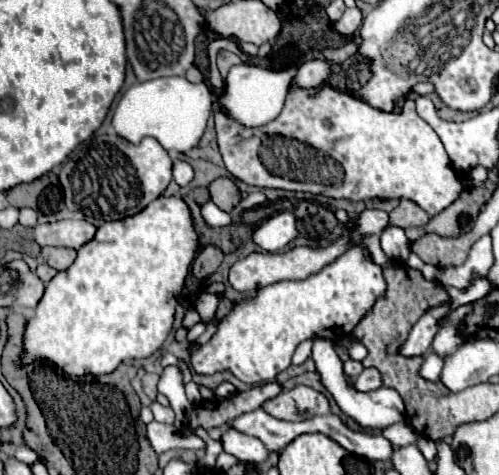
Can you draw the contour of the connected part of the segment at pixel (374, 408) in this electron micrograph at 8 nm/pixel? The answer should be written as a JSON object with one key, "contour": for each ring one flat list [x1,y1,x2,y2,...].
{"contour":[[315,338,313,340,313,354,311,354,311,358,315,362,315,368,317,368,319,376,321,376,321,384,331,392,331,396,337,402,337,406,341,408,341,412,345,416,349,416,351,420,355,420,361,428,383,430,383,428,387,428,391,424,397,424,397,422,405,420,405,406,403,406,403,400,401,400,397,390,381,386,381,388,377,388,373,392,359,392,349,382,349,376,343,372,343,360,339,358,339,354,335,350,335,344,331,340]]}

